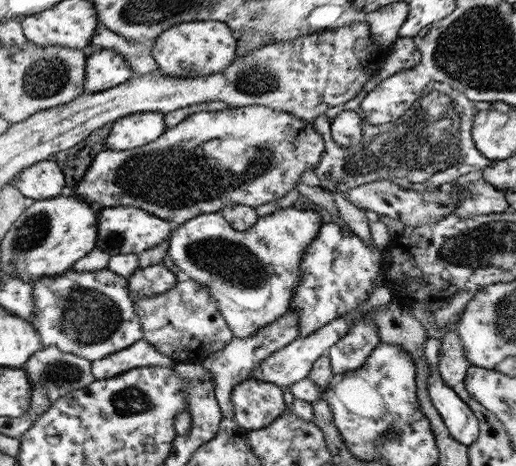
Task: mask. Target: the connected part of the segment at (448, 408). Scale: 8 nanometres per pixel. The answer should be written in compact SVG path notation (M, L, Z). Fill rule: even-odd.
M438 338L429 339L429 345L424 348L424 356L428 361L427 388L436 410L450 430L450 435L470 448L478 438L478 418L466 402L442 380L438 368L442 351L443 342Z

